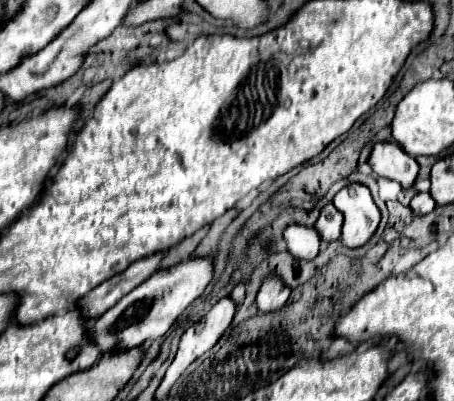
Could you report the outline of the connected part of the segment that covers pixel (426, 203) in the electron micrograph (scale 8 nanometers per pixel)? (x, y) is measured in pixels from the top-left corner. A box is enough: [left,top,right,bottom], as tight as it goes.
[410,193,436,215]

